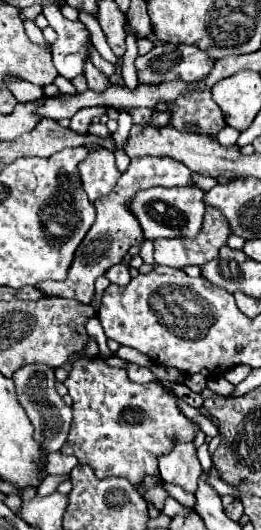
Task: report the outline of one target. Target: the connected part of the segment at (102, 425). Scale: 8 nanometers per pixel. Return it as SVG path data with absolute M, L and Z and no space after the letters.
M100 357L96 359L78 359L68 375L68 379L64 381L64 385L68 387L68 395L72 397L72 427L70 427L70 435L64 443L64 447L60 449L64 455L74 455L82 465L90 465L94 469L94 475L98 479L106 479L106 477L126 477L136 489L140 489L142 499L152 503L158 511L162 511L166 499L170 497L166 491L164 481L160 481L154 487L146 487L144 485L144 477L154 475L160 477L158 473L158 457L166 455L176 441L194 441L196 433L200 431L200 427L182 413L182 409L178 407L178 399L174 393L170 393L166 389L166 385L162 381L152 381L152 383L134 383L126 377L124 369L118 367L110 367L106 365Z

